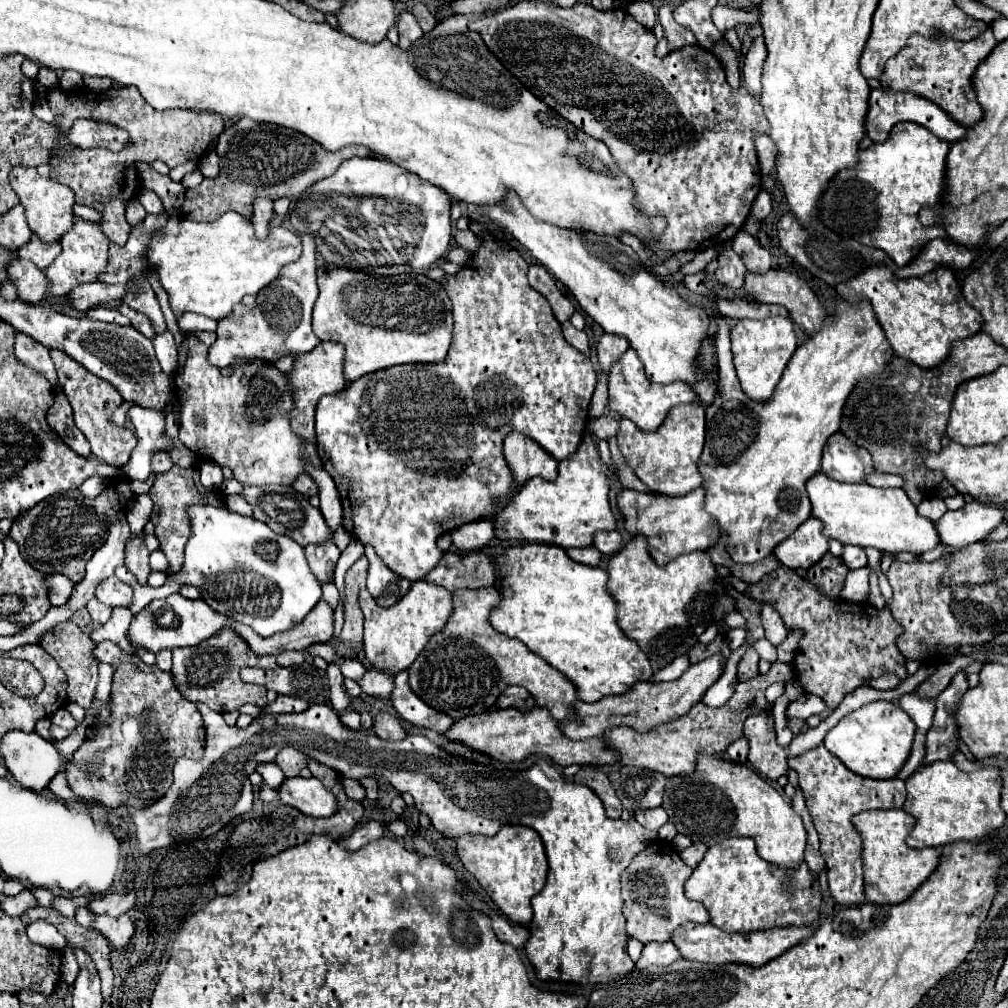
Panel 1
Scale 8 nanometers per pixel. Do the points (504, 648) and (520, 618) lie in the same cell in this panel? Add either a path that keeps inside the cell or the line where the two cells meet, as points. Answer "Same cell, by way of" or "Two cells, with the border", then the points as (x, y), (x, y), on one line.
Two cells, with the border (497, 587), (502, 596), (502, 602), (490, 615), (489, 620), (492, 627), (510, 639), (522, 641), (532, 653), (544, 659)

